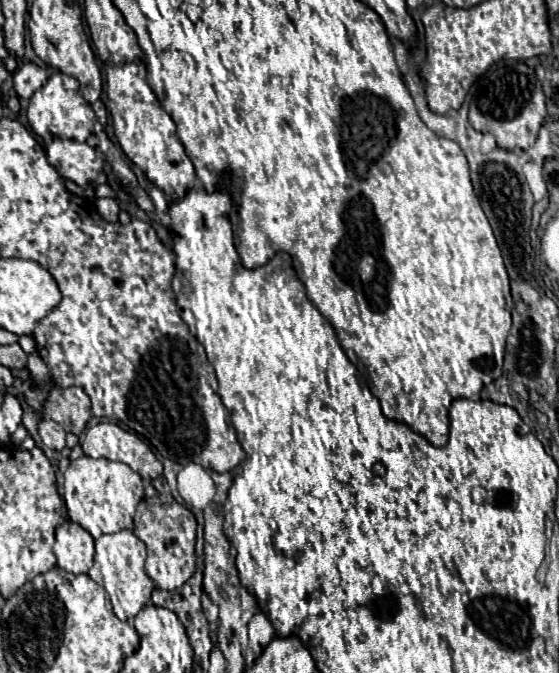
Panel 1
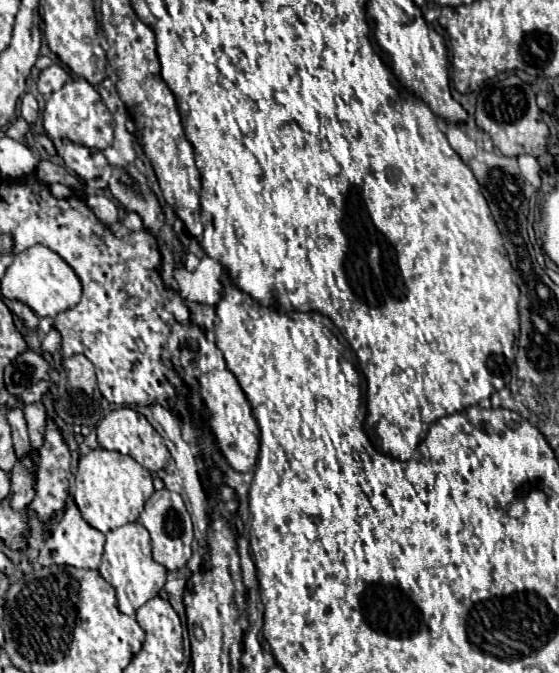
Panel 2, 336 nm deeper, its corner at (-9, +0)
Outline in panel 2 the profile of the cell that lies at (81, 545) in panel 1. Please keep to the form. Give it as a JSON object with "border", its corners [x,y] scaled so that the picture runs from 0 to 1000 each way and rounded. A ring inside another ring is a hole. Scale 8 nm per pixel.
{"border":[[[127,750],[106,780],[91,789],[91,798],[84,801],[81,813],[73,816],[70,837],[73,840],[127,840],[141,845],[174,845],[181,837],[184,825],[184,810],[188,810],[188,795],[174,786],[166,786],[141,762],[138,750]]]}

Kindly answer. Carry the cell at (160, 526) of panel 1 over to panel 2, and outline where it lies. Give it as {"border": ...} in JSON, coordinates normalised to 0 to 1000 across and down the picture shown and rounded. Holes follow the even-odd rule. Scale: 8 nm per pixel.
{"border":[[[302,727],[277,730],[263,747],[259,756],[249,768],[249,777],[267,789],[270,804],[274,804],[274,831],[288,837],[302,848],[317,848],[335,840],[342,831],[342,807],[345,807],[345,780],[342,768],[331,756],[331,747],[320,733],[309,733]]]}

